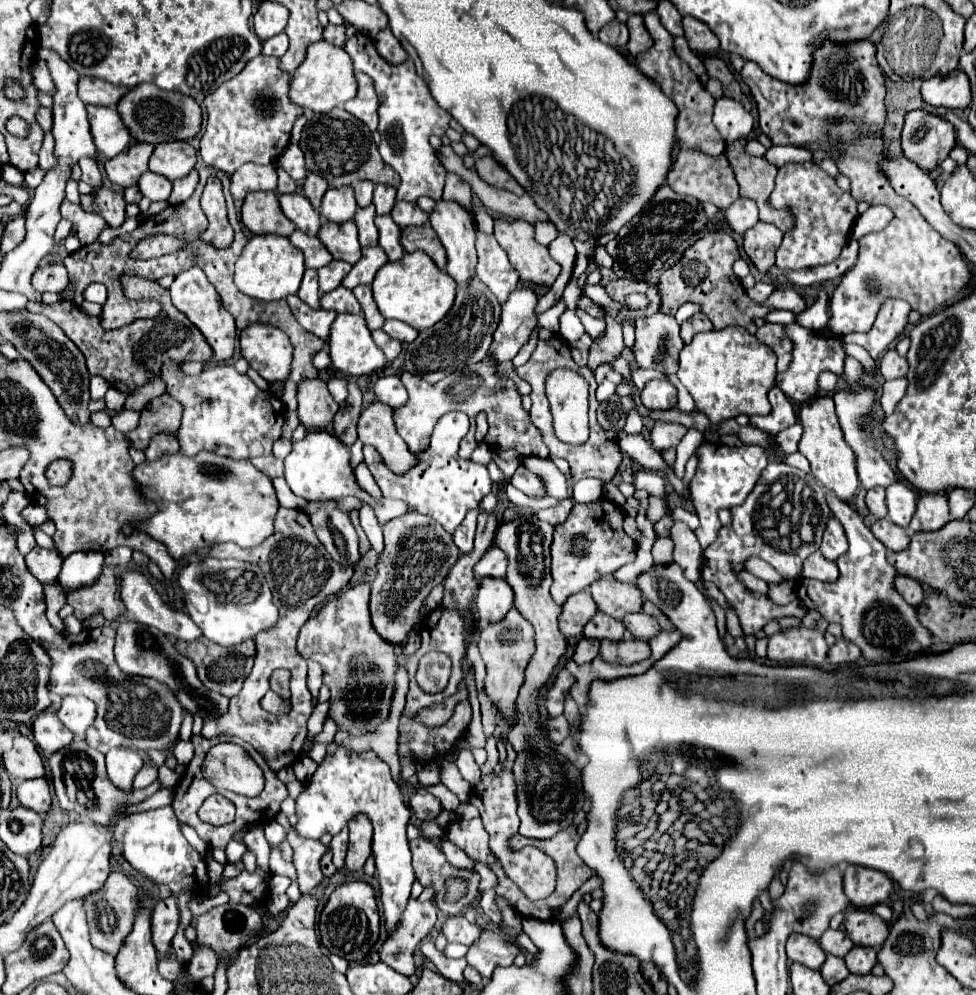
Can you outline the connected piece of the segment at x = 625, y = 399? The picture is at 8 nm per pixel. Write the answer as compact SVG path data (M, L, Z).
M613 394L609 400L599 404L597 410L597 420L603 428L607 430L621 430L625 426L625 418L627 412L631 412L635 408L635 400L631 396L619 396Z

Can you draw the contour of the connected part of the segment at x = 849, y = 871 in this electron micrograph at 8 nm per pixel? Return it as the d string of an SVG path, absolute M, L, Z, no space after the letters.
M849 864L843 870L843 888L853 906L871 908L889 898L893 882L879 870Z

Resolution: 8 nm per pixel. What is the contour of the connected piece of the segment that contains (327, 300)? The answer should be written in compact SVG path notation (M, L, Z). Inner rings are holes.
M339 286L333 292L321 294L321 308L335 310L335 312L347 312L347 314L361 314L361 306L355 300L353 292Z

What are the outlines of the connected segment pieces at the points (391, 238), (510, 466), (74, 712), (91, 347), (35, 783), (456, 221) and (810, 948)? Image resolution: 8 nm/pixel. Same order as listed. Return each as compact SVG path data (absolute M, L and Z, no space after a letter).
M377 216L375 224L379 228L379 246L385 250L391 262L399 260L403 256L403 246L399 242L401 238L401 228L393 222L391 216Z
M493 450L493 460L495 460L495 464L499 464L499 468L505 476L505 481L498 484L498 488L505 491L505 486L513 476L513 472L523 462L523 454L515 454L515 450Z
M65 696L65 700L63 700L57 716L59 716L59 720L61 720L75 736L85 736L85 730L87 730L87 728L93 724L93 720L95 720L95 704L93 704L89 698L85 698L85 696Z
M122 276L121 283L124 294L129 299L150 299L150 296L155 298L161 304L161 314L157 318L135 320L133 324L127 324L117 330L103 330L99 318L83 314L73 302L61 300L51 306L43 302L29 302L27 310L39 312L53 320L67 334L67 338L71 338L75 346L85 354L89 374L103 376L109 384L115 384L115 388L125 394L131 394L135 388L149 382L151 374L159 374L161 364L169 358L179 362L205 362L211 358L211 350L203 334L199 334L199 330L191 326L189 318L183 312L175 310L169 298L169 290L161 288L155 280L143 280L137 276Z
M35 778L35 780L25 780L17 788L17 798L19 804L25 808L31 808L45 816L45 812L51 806L51 794L49 794L49 784L45 778Z
M439 200L437 206L435 206L435 210L433 210L433 214L431 214L431 226L437 232L441 244L445 248L445 252L447 252L445 272L457 282L457 286L467 286L467 282L471 282L471 279L474 277L478 263L475 247L477 230L473 218L459 204Z
M791 934L787 940L787 956L791 962L799 962L807 968L821 968L825 962L825 952L819 942L805 934Z

